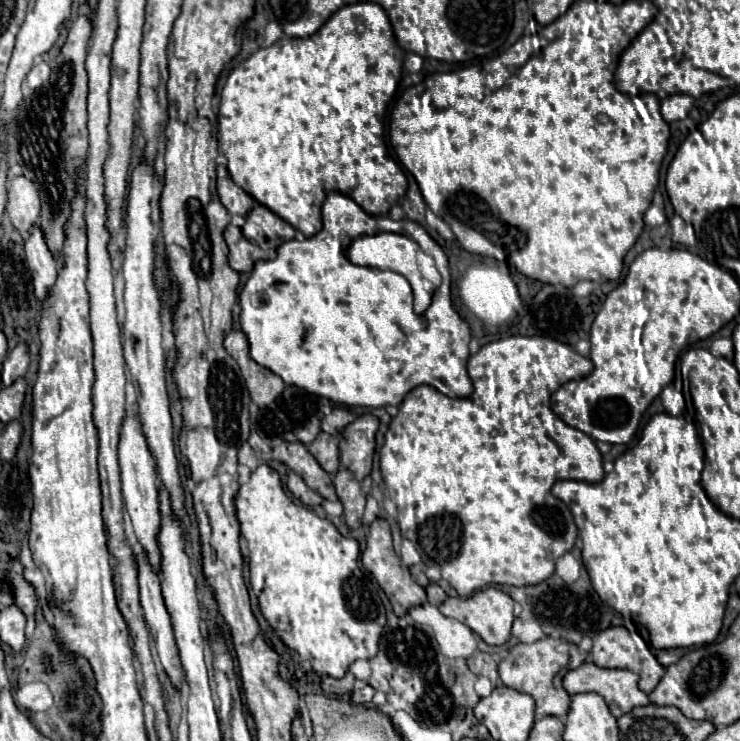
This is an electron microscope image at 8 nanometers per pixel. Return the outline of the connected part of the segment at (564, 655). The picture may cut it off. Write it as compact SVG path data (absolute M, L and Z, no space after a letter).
M550 636L532 642L532 644L516 644L508 656L500 662L500 680L508 686L514 688L522 694L528 694L536 702L536 716L566 716L570 710L570 696L562 688L562 684L554 684L556 676L568 666L570 654L568 654L568 644L562 640L554 640Z

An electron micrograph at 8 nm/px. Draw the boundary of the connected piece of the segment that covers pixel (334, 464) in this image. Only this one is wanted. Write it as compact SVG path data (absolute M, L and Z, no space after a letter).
M320 432L318 438L308 446L308 450L326 472L334 474L338 470L340 460L338 460L338 438L336 436Z

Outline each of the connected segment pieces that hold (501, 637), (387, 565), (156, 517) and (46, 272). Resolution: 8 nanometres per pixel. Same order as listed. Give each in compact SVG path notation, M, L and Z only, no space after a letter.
M486 588L486 590L480 590L468 598L446 598L442 604L440 604L440 612L448 618L454 618L462 624L466 624L468 628L472 628L486 644L504 644L508 642L510 638L510 630L512 630L512 620L514 620L514 600L504 594L502 590L498 588Z
M376 518L376 520L370 524L370 532L368 532L368 536L366 536L366 550L362 552L362 566L378 580L380 588L386 592L388 600L392 602L392 608L394 608L394 612L396 612L398 618L406 616L410 608L414 608L414 606L424 606L424 604L428 602L424 588L412 580L410 572L404 570L402 560L394 554L390 526L388 526L388 522L386 522L384 518Z
M126 416L122 424L122 436L118 446L118 458L120 458L120 472L122 472L122 494L126 502L126 510L130 514L134 534L140 542L140 546L146 552L148 564L156 574L160 574L160 562L162 554L158 548L158 532L160 532L160 508L158 508L158 476L154 476L154 456L150 456L150 450L146 448L146 440L142 436L138 416Z
M34 226L30 238L24 244L24 250L26 250L28 268L30 268L32 278L34 278L36 300L44 302L48 298L48 294L50 294L50 288L54 286L54 282L58 278L58 272L56 272L58 262L54 260L52 252L46 248L40 226Z

